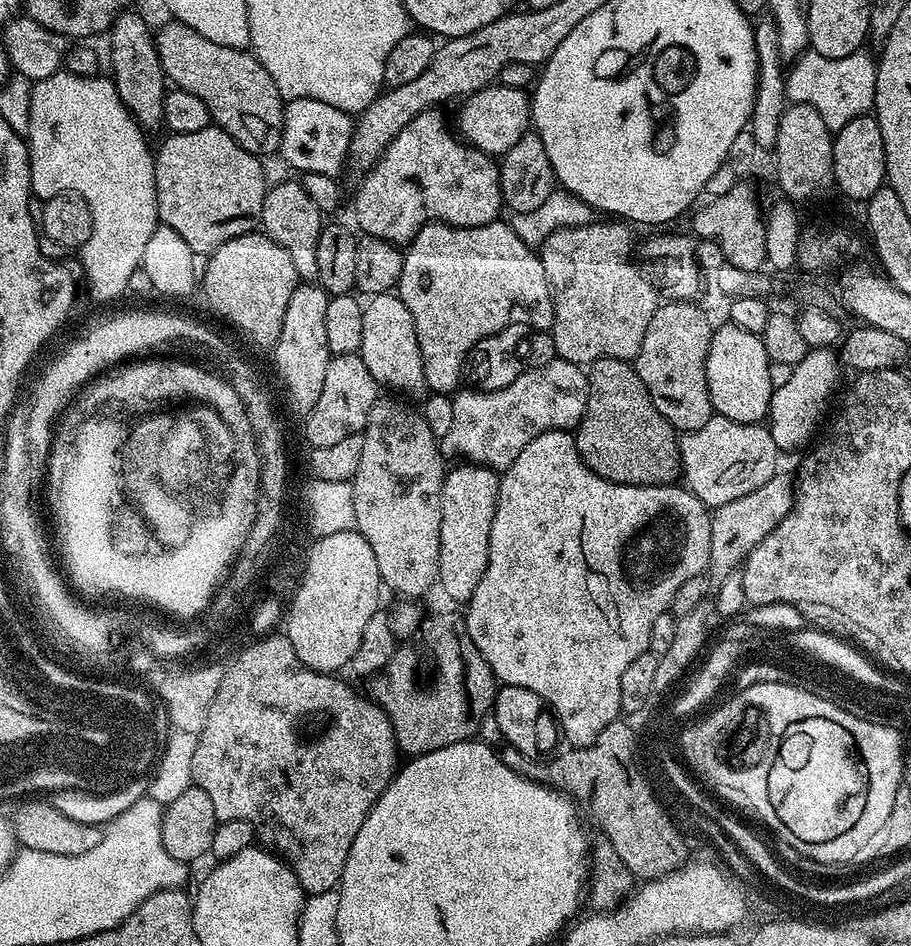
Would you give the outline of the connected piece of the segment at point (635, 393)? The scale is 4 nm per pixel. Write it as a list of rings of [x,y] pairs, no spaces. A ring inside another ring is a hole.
[[[603,356],[593,364],[587,365],[586,371],[588,401],[584,417],[581,418],[574,432],[576,449],[584,459],[584,465],[615,484],[650,486],[673,483],[682,472],[678,433],[670,421],[662,418],[662,414],[658,414],[658,406],[654,406],[650,398],[650,390],[646,390],[642,378],[638,378],[635,367],[627,360]]]

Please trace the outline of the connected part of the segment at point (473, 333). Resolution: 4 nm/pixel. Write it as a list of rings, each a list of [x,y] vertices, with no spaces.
[[[500,218],[486,226],[473,228],[455,228],[453,224],[439,222],[423,224],[416,231],[415,238],[406,245],[398,281],[398,295],[413,315],[425,370],[425,382],[436,394],[452,394],[461,387],[466,361],[473,346],[482,342],[482,338],[513,323],[512,311],[515,308],[524,308],[528,315],[527,323],[536,330],[551,329],[554,318],[552,291],[537,249],[522,242],[522,238],[518,238],[518,234],[512,229],[511,223],[504,221],[503,224],[503,219]]]

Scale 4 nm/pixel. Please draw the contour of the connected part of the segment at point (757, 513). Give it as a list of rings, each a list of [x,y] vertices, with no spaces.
[[[777,470],[758,490],[750,490],[750,494],[742,494],[742,498],[734,498],[734,502],[726,502],[712,512],[710,526],[710,572],[713,577],[723,578],[737,571],[747,560],[748,555],[756,549],[776,529],[778,522],[786,518],[796,501],[796,485],[793,477],[787,476],[784,470]]]

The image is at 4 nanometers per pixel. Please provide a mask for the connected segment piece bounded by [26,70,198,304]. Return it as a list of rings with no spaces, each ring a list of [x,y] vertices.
[[[61,70],[48,78],[35,81],[30,94],[30,126],[26,133],[28,165],[32,179],[32,196],[43,202],[60,192],[76,192],[85,199],[87,215],[93,220],[90,238],[79,249],[88,279],[88,296],[100,304],[108,304],[128,292],[130,274],[143,268],[150,278],[153,293],[164,296],[188,296],[198,288],[197,257],[185,240],[170,226],[158,223],[156,201],[156,157],[148,149],[145,129],[133,118],[118,98],[116,85],[107,75],[79,76]]]

